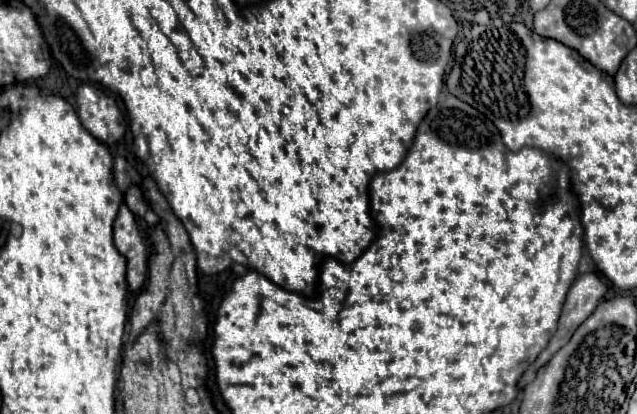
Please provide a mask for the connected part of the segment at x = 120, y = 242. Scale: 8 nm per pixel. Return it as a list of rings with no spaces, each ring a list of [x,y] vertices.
[[[126,204],[120,206],[118,218],[114,222],[114,244],[118,252],[128,260],[128,272],[126,272],[128,290],[140,292],[142,286],[146,284],[148,250],[144,236],[138,228],[138,222]]]

